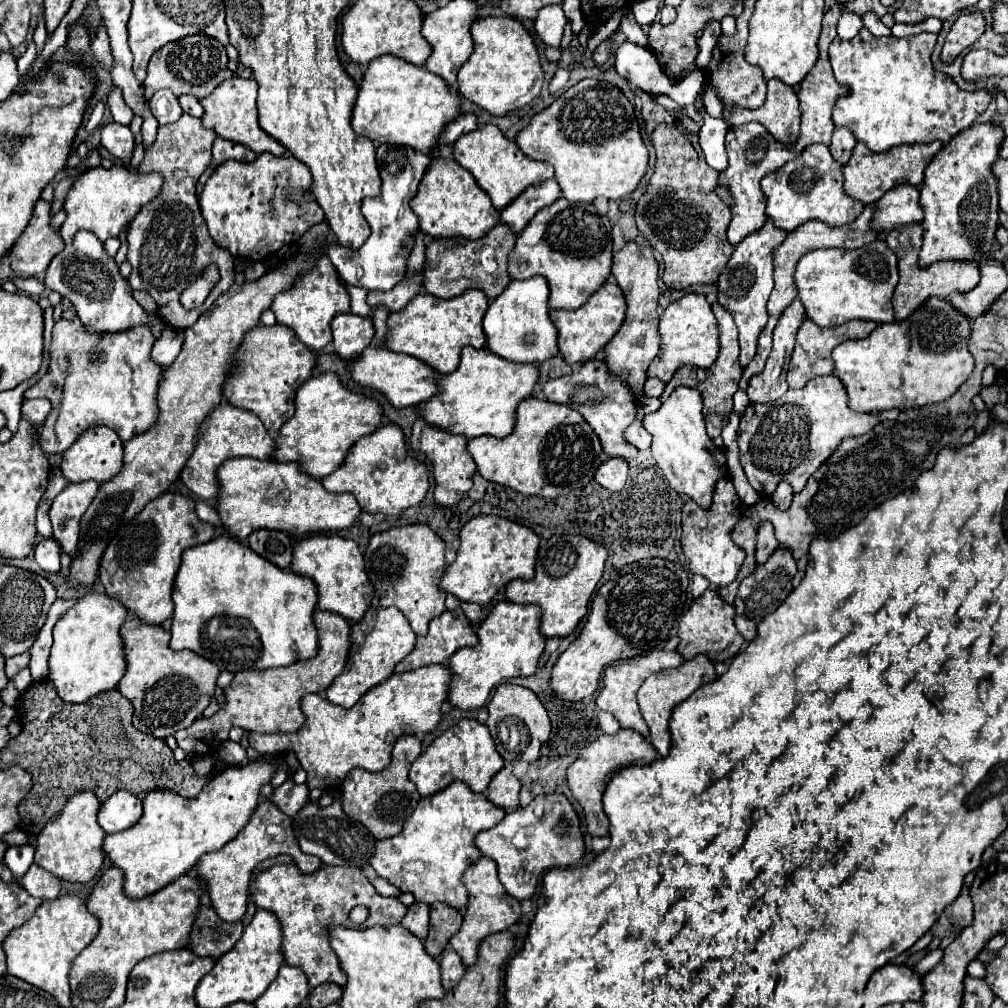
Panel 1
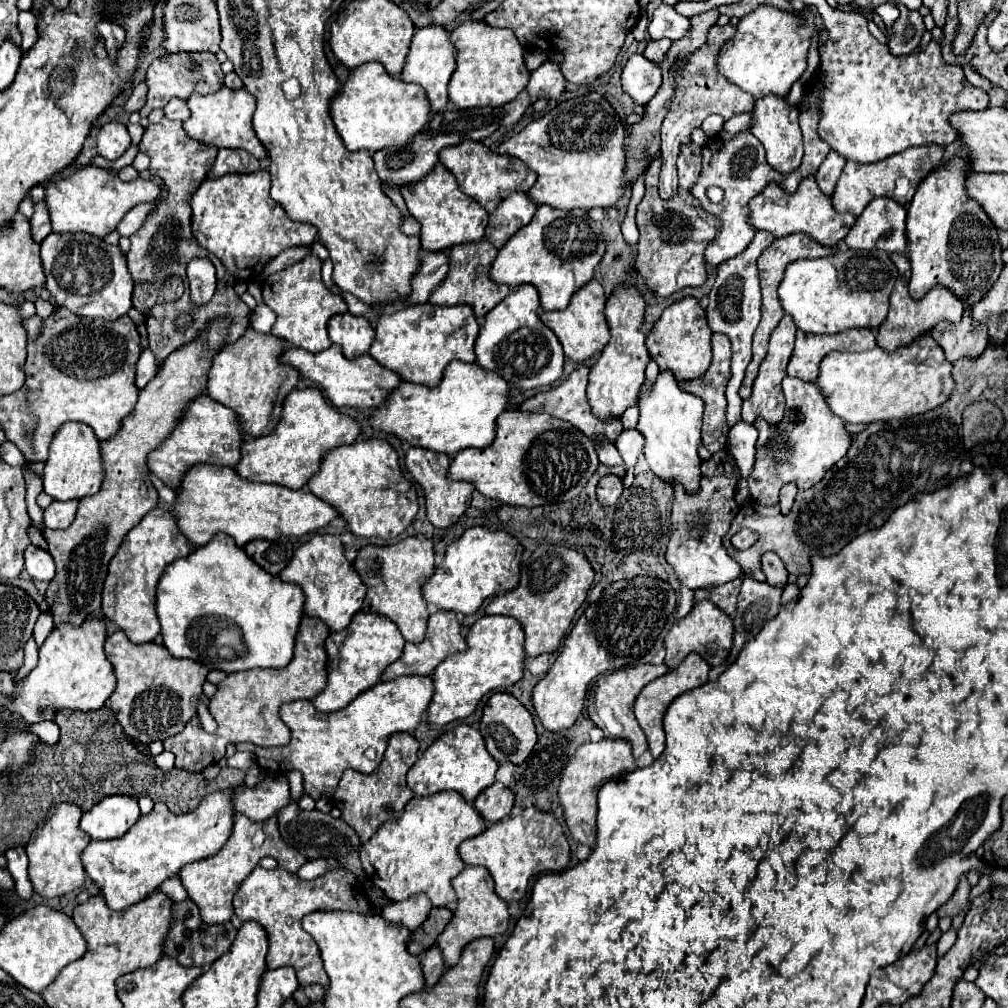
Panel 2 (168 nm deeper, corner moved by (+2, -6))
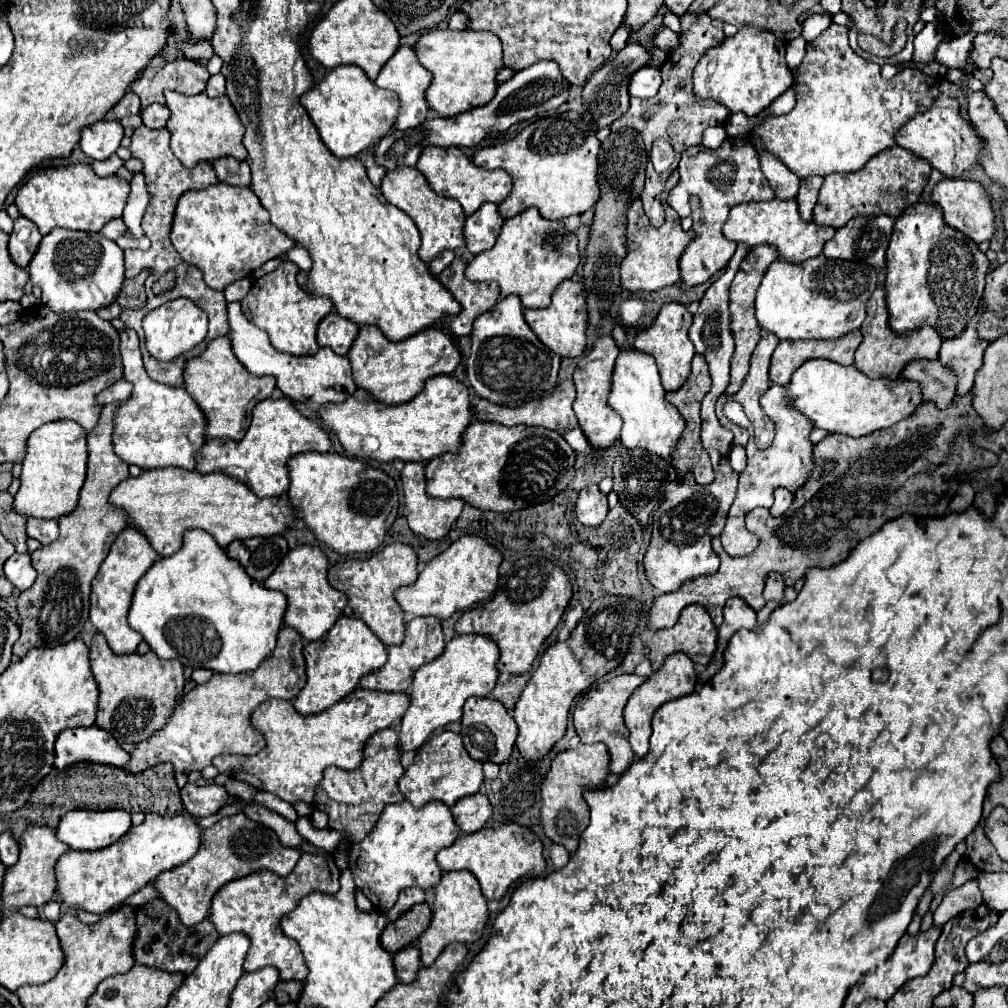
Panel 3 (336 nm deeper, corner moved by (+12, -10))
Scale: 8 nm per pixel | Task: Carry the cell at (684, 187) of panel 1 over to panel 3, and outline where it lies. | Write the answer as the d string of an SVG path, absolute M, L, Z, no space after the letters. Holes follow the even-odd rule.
M679 170L671 172L671 176L665 184L665 190L661 197L665 210L665 224L661 228L651 226L649 218L643 212L641 198L635 198L629 212L627 212L627 242L625 242L627 256L621 262L621 284L629 292L637 292L637 290L657 292L665 286L681 282L679 260L681 260L681 254L687 248L687 244L695 238L695 232L685 232L681 228L679 214L667 204L668 193L677 182L679 182Z

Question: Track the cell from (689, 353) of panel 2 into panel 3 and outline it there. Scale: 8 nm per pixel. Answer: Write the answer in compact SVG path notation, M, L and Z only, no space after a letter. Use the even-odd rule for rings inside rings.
M667 302L659 310L653 326L647 328L647 330L641 330L635 336L633 346L639 352L645 352L645 354L649 354L649 356L655 358L659 374L661 374L661 380L663 380L663 388L667 392L669 390L677 390L687 380L687 376L691 372L691 360L695 356L693 342L687 336L687 330L689 330L691 322L693 322L693 316L689 314L689 310L687 310L685 304L681 304L681 302Z

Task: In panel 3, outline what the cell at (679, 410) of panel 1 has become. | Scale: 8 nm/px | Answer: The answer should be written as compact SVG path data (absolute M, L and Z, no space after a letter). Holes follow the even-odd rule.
M621 348L619 360L613 372L613 388L609 396L609 406L621 414L621 444L629 450L643 450L655 454L667 462L677 448L677 442L685 430L685 420L681 412L665 400L665 388L653 356L647 356L635 348Z

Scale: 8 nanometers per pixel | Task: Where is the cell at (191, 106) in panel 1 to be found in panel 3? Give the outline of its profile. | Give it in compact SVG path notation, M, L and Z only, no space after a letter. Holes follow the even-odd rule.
M151 104L147 110L143 110L141 116L147 128L163 128L171 116L171 110L161 104Z

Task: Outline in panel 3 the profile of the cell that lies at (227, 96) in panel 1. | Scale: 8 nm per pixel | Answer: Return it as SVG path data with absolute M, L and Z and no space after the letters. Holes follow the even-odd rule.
M167 90L165 98L167 108L171 110L171 118L167 120L167 128L171 132L171 150L185 168L193 168L199 160L213 162L223 156L235 156L239 160L247 158L247 150L241 142L245 126L241 124L231 100L225 94L209 98L207 94L187 96Z

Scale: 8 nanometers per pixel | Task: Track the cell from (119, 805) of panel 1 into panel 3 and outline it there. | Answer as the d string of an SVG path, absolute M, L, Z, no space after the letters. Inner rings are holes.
M125 810L67 812L57 826L57 838L71 850L101 850L117 842L131 826Z

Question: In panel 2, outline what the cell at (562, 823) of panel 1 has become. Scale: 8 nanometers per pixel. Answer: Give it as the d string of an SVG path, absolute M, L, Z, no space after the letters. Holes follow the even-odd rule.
M525 808L519 816L489 824L479 836L459 844L459 856L465 864L479 864L491 872L495 892L505 902L519 902L525 896L531 876L561 872L569 864L569 844L559 820L539 808Z

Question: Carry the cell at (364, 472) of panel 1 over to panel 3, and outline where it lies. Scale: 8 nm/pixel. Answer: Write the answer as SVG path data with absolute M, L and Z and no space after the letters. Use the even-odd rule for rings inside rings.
M335 452L297 454L287 466L291 476L289 500L317 540L339 554L373 552L383 544L399 508L397 486L391 476L383 470L367 468L357 458Z

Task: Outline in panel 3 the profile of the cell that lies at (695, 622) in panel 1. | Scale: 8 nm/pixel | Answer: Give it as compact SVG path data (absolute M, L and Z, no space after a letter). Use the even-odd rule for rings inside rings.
M693 604L693 606L687 606L681 616L679 616L679 622L671 628L663 628L663 630L657 630L653 640L651 640L651 646L649 646L649 660L651 660L651 666L653 670L659 670L661 664L665 662L667 656L675 654L675 652L683 652L687 654L697 666L707 666L713 658L713 652L717 648L717 628L715 624L711 622L709 614L705 612L703 606L699 604Z

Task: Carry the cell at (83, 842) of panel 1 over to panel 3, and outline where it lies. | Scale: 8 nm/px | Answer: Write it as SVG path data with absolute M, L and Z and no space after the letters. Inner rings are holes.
M33 826L23 832L19 838L19 862L15 868L7 868L3 882L3 910L5 914L15 912L19 906L45 906L57 892L57 876L55 864L61 854L69 850L59 838L55 838L55 828L51 826Z

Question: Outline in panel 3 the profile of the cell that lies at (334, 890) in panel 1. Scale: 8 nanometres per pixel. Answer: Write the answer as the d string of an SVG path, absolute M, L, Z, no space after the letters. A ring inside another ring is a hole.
M301 854L295 870L281 878L269 870L257 870L245 878L225 884L213 898L211 920L219 934L243 932L251 940L251 948L245 958L245 972L255 972L265 966L275 966L281 980L307 980L307 964L297 948L297 942L287 938L281 930L281 918L291 912L303 896L311 892L335 894L339 890L339 868L331 856Z

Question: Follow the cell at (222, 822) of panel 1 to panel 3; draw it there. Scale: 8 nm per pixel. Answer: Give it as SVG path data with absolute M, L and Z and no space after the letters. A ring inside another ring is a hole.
M147 812L143 824L131 826L121 840L103 850L65 852L55 866L57 892L63 896L63 902L73 908L105 914L115 906L121 906L131 894L153 882L161 872L193 858L203 844L201 834L203 828L189 812L181 812L173 818Z

